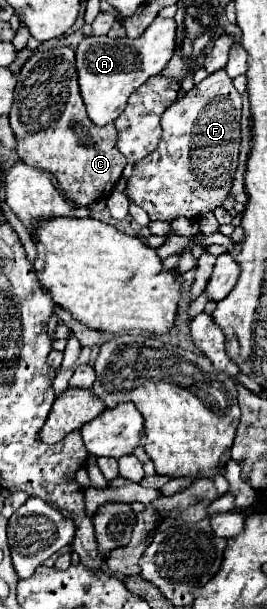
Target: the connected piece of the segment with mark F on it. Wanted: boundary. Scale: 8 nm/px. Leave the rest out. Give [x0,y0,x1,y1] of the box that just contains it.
[126,69,242,221]

